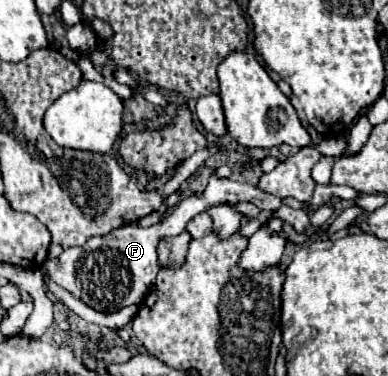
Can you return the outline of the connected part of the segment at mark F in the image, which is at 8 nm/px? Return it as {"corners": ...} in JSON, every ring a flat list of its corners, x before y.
{"corners":[[212,173,209,176,207,187,200,197,182,199,174,211,162,219,160,223,140,229,132,225,124,225,120,229,114,229,112,233,104,237,92,237,82,247,70,247,64,249,56,259,46,259,42,269,46,267,46,275,60,285,62,289,70,291,74,297,82,299,86,305,94,307,96,311,118,311,128,305,138,305,144,301,144,297,154,287,156,275,160,271,156,249,160,239,180,235,184,231,184,225,198,213,202,213,209,205,220,205,228,201,230,205,240,201,250,201,262,211,276,211,282,205,282,199,260,191,254,185,238,183,232,179,216,178]]}

